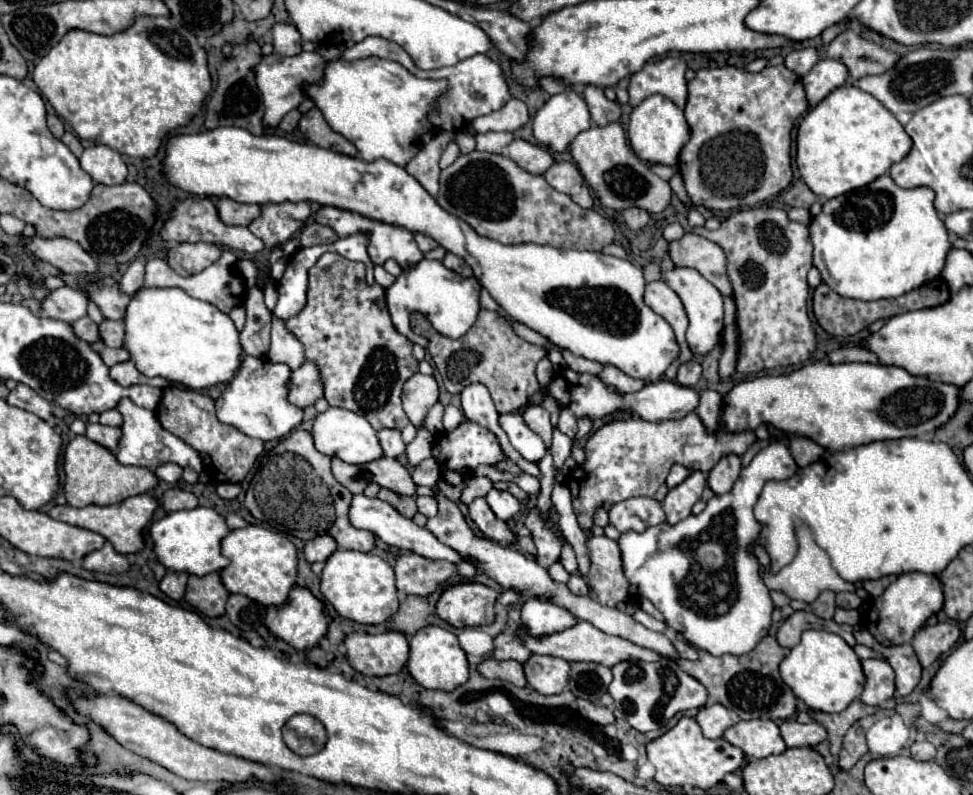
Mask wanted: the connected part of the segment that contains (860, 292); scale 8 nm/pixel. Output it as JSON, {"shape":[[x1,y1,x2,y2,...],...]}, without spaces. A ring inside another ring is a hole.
{"shape":[[889,173,881,175,873,183,865,185,863,189,845,193,841,197,829,199,823,203,823,209,817,217,813,217,811,241,813,241,813,265,821,271,823,281,839,295,859,301,877,301,877,299,891,299,903,293,909,293,921,287,925,281,941,275,945,267,947,253,951,251,949,233,939,219,933,207,935,193,929,187,915,187,915,189,901,189]]}

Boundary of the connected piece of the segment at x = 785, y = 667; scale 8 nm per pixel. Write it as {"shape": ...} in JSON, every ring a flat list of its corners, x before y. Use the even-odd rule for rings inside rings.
{"shape":[[805,631,799,645,789,651,779,669,783,681,799,699,805,701,807,707,823,713,839,713,847,709,861,695,861,689,865,685,861,659,839,635,827,631]]}

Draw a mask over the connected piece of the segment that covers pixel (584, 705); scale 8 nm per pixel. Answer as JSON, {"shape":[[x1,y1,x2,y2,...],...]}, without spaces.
{"shape":[[579,699,579,713,585,719,589,719,593,723,599,723,599,725,609,725,609,723,615,721,615,715,613,715,611,709,603,707,603,705,595,705,591,701,583,701,583,699]]}

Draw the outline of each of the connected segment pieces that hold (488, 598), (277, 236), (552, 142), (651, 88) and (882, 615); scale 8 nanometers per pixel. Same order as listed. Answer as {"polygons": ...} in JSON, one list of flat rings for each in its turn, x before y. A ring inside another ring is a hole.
{"polygons":[[[461,583,443,591,437,603,437,615,453,627,491,625,495,621,497,593,479,583]],[[305,201,263,205,261,217,249,225,249,231,259,239,263,239,267,249,273,249,289,241,299,229,303,229,309,217,311,217,311,207]],[[577,91,553,95,535,115,535,139,555,153,569,149,571,141,591,127,591,115,585,99]],[[665,57,645,63,645,67,631,75,629,81,629,105,637,107,649,95,663,95,671,99,679,109,687,101,687,63,681,57]],[[903,573,893,581,881,597,875,599,875,617,873,623,867,623,867,629,875,635,875,639,887,647,911,643,915,631,919,631,925,621,935,615,943,607,943,591,937,575,925,573]]]}

